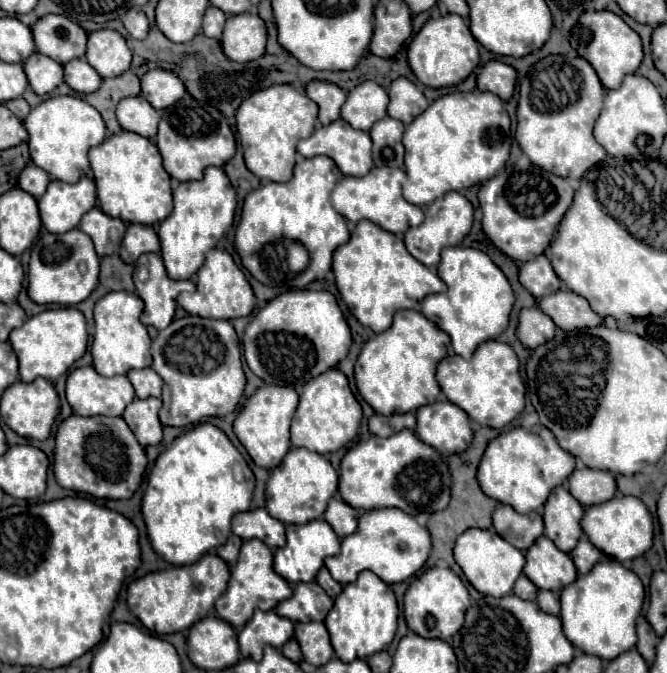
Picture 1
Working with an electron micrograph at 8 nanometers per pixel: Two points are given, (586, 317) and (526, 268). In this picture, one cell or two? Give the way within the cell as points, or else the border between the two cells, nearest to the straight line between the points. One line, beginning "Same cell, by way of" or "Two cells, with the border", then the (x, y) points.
Two cells, with the border (538, 300), (541, 300), (543, 297), (546, 297), (551, 293), (556, 293), (557, 291), (560, 291), (560, 288), (563, 287)

